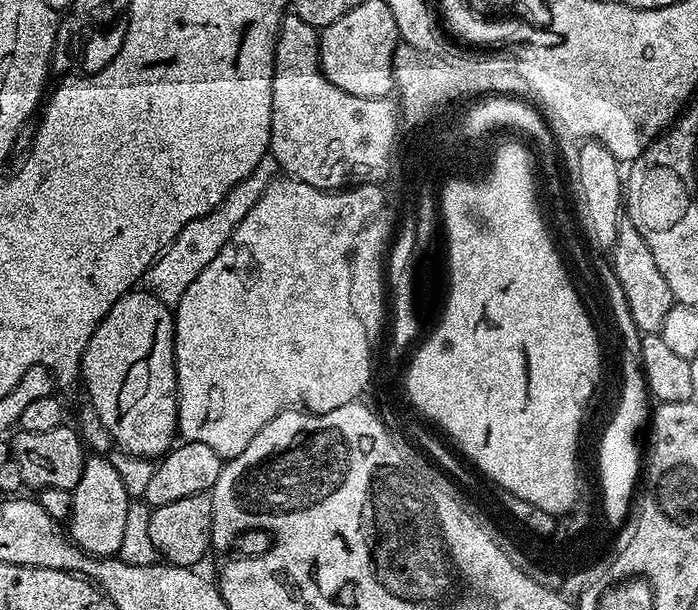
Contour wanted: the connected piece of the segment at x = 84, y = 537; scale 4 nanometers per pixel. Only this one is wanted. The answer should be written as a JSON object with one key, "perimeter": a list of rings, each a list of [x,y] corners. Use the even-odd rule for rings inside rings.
{"perimeter":[[[89,455],[76,487],[71,489],[72,506],[66,517],[67,535],[81,552],[97,558],[112,558],[122,546],[130,507],[128,488],[120,472],[104,456]],[[72,535],[72,537],[70,536]]]}

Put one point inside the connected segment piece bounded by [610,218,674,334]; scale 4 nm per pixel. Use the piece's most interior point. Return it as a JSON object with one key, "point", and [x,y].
{"point":[649,298]}

